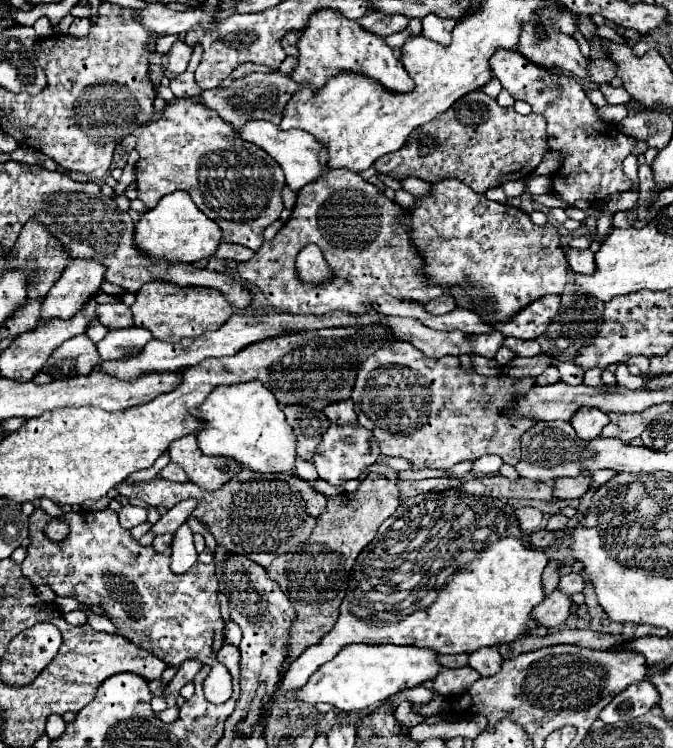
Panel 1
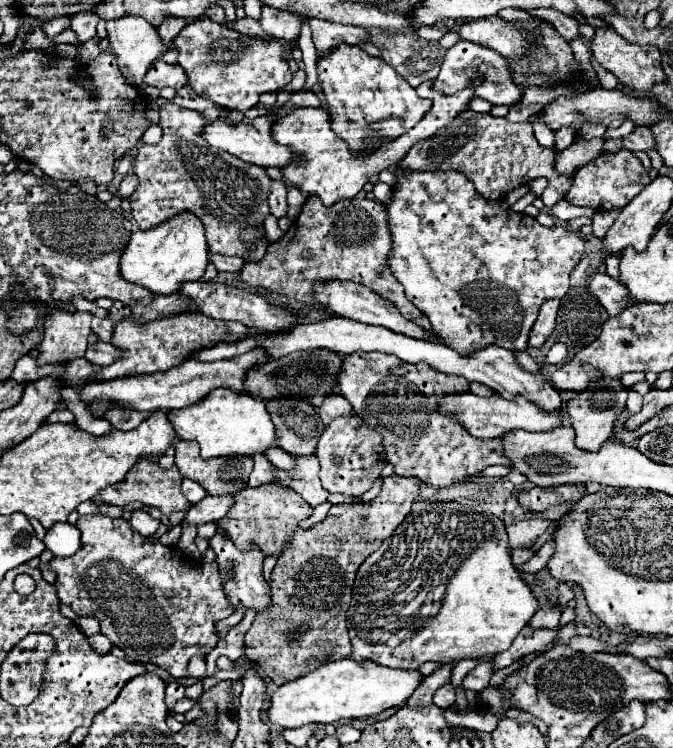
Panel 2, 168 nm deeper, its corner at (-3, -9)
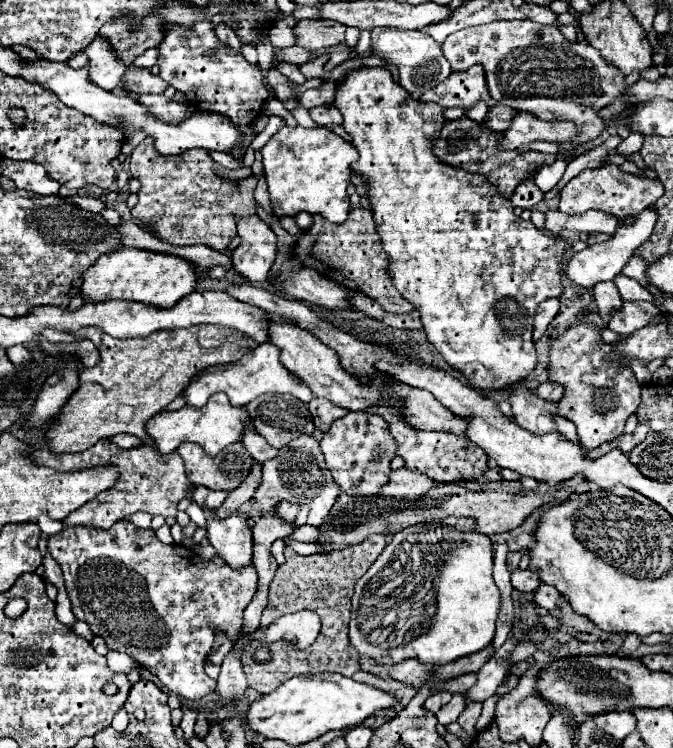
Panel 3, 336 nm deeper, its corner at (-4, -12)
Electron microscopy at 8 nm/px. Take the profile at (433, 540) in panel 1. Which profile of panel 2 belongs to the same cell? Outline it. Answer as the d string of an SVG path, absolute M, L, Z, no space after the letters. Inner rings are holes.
M419 501L413 505L411 513L405 517L405 521L393 531L393 535L381 543L381 549L377 549L357 571L357 579L355 579L355 587L353 587L353 601L347 609L347 627L349 627L351 647L353 647L351 657L355 661L373 659L375 663L395 667L395 669L417 669L425 661L453 663L453 661L461 661L461 659L483 659L487 655L495 657L497 653L501 653L503 649L507 649L511 645L515 635L525 625L529 625L535 611L537 611L537 599L535 599L531 587L521 579L521 573L511 563L507 529L499 517L479 511L473 505L463 505L463 503L455 503L455 501L449 501L449 503Z

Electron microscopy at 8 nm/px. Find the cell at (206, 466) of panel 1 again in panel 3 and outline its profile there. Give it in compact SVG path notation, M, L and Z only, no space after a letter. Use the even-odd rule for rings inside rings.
M184 442L176 450L186 466L186 476L196 486L206 486L210 490L232 492L240 486L240 480L248 476L254 458L248 454L242 442L234 442L224 448L214 458L208 456L198 444Z

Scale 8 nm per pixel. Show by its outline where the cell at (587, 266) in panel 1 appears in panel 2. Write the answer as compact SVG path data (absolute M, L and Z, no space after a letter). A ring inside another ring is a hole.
M595 271L593 275L589 275L587 283L591 293L599 299L609 315L617 315L619 309L633 305L633 301L627 301L627 289L623 289L623 285L619 285L619 281L609 277L607 273Z

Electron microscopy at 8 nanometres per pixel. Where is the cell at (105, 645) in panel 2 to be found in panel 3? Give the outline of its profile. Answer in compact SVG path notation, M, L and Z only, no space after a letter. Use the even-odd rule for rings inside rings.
M110 650L108 652L108 666L112 668L112 672L124 672L124 674L128 674L130 670L134 670L134 668L142 668L132 656L128 656L126 652L114 652L114 650Z

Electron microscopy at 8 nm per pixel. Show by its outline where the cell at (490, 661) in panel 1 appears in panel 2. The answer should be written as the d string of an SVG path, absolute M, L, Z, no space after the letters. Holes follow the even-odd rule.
M479 661L477 667L465 675L463 685L465 685L465 689L479 693L489 685L491 675L493 675L493 661Z

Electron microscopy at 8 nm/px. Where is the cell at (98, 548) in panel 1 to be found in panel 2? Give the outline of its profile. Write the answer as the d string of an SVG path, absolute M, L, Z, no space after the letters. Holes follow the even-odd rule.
M87 515L79 517L77 527L81 531L81 547L75 555L59 559L53 557L49 567L55 571L55 589L61 603L69 605L77 615L95 615L101 623L101 633L109 641L125 651L131 661L153 663L171 677L187 677L187 663L191 657L207 657L217 641L217 621L233 613L229 601L225 599L219 569L215 563L189 563L171 553L171 547L161 545L159 541L149 541L137 535L131 525L119 517Z

